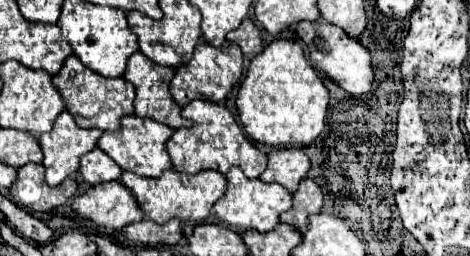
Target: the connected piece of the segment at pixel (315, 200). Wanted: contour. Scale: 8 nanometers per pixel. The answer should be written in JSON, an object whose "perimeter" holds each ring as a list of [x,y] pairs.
{"perimeter":[[[302,180],[300,182],[300,188],[298,192],[294,194],[294,204],[288,212],[284,212],[280,216],[280,220],[284,224],[290,224],[290,226],[296,226],[300,232],[306,230],[308,226],[308,218],[312,214],[320,214],[322,212],[322,206],[324,206],[324,194],[322,194],[322,188],[312,182],[312,180]]]}

